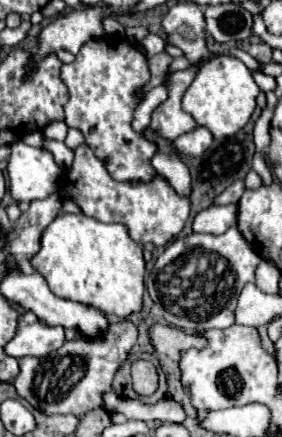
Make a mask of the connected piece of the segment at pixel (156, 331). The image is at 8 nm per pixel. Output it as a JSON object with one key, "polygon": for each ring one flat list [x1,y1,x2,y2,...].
{"polygon":[[152,325,148,331,150,343,154,347,154,353,160,361,160,367,166,373,166,381,168,381,168,393,174,401,178,401,186,415,192,419,198,419,198,411,186,401,186,393,182,389,180,383,180,369,178,369,178,357,180,351,190,349,190,347,204,347,206,341,204,337,196,337,196,335,188,335,172,325]]}

